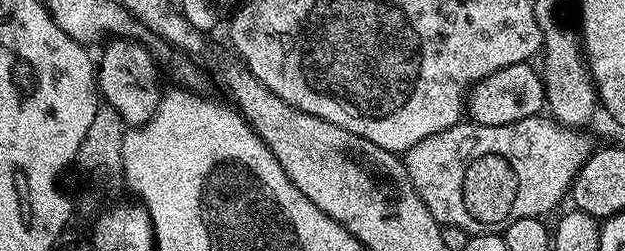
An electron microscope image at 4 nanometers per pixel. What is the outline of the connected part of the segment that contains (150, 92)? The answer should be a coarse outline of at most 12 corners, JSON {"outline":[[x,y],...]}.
{"outline":[[136,39],[98,57],[98,93],[125,126],[162,96],[157,58]]}

